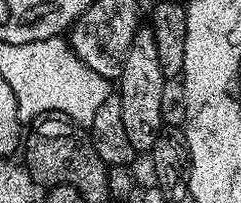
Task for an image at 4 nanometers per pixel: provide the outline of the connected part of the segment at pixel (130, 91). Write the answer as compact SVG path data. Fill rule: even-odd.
M148 24L141 25L130 44L130 52L126 52L126 64L122 68L122 76L118 79L118 93L122 100L122 121L126 127L126 136L129 137L130 144L134 144L137 152L151 151L160 131L165 127L162 120L162 88L165 81L162 64L158 60L158 48L154 44L152 27Z

